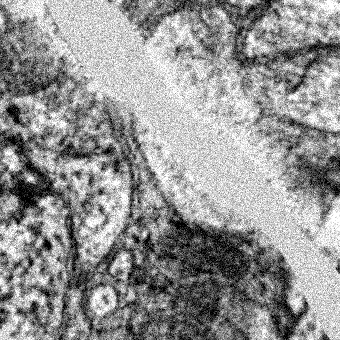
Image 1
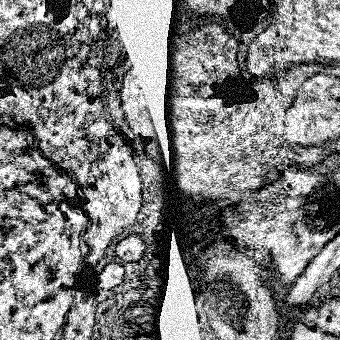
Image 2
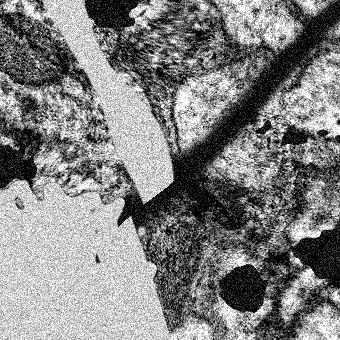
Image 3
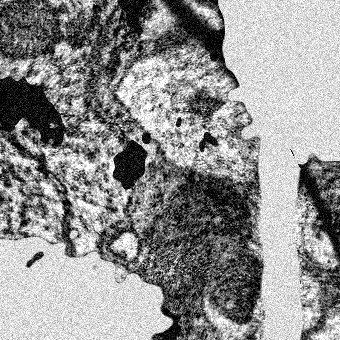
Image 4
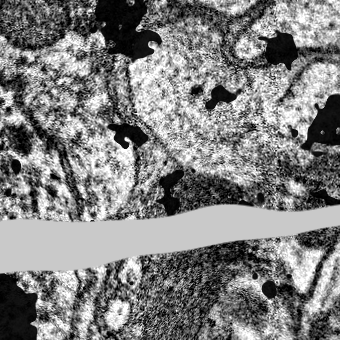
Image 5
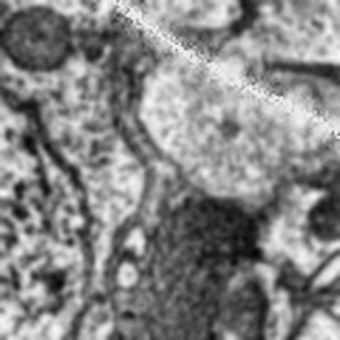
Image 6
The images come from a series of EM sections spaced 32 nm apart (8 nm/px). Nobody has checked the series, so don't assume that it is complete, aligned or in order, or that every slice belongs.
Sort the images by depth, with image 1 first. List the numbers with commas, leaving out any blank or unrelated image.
1, 3, 5, 2, 6, 4

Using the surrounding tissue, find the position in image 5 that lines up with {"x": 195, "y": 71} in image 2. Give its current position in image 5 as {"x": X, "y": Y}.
{"x": 179, "y": 59}

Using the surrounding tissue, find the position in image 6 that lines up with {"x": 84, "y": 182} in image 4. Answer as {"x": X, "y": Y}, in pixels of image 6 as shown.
{"x": 105, "y": 189}

